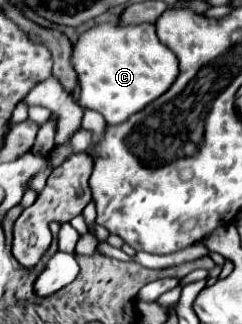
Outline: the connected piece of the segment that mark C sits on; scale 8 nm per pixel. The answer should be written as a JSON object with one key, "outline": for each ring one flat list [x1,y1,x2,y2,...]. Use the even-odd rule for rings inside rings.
{"outline":[[95,25,73,45,73,67,81,85,81,107,99,111,107,125,119,125,159,99,179,75,177,55,157,37,155,25]]}

